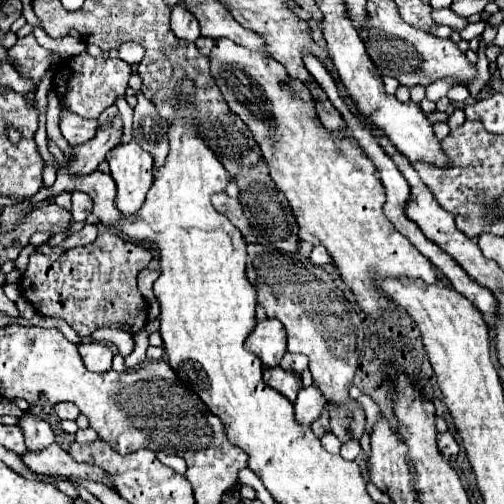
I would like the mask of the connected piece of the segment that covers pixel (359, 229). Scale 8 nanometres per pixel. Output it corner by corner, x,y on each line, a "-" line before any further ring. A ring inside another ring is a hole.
228,38
214,40
214,48
208,54
208,60
210,60
212,78
216,80
216,86
220,88
228,108
236,116
240,116
242,122
252,130
252,136
256,144
260,146
260,152
268,164
274,184
286,194
290,208
300,226
300,232
298,232
300,240
312,242
314,246
324,246
332,254
336,268
342,274
342,280
346,282
346,286
352,288
352,292
358,298
358,304
362,306
366,314
370,314
372,318
380,318
384,314
384,308
394,306
388,298
384,298
376,282
370,280
368,274
372,270
378,276
394,276
394,278
410,276
410,278
420,278
428,284
440,278
432,262
428,262
408,242
408,238
404,238
386,218
384,214
386,196
384,196
382,182
378,178
378,170
372,166
366,154
358,148
356,140
336,138
322,126
314,110
314,98
300,80
288,78
284,66
280,66
272,56
236,46

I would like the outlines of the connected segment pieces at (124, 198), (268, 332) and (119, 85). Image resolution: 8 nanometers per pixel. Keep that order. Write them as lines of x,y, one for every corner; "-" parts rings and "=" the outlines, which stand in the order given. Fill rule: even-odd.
136,142
116,146
108,154
108,164
112,170
112,178
118,186
116,208
124,216
132,216
144,204
146,192
152,186
152,156
142,150
=
272,318
258,322
246,340
246,348
252,354
256,354
266,368
278,366
286,352
286,338
282,324
=
82,52
78,56
64,60
56,68
52,88
56,90
62,108
68,108
70,112
74,112
82,118
98,118
108,106
112,106
116,102
116,98
126,94
130,72
132,72
132,68
126,62
122,62
120,58
110,58
110,56
94,58
88,52

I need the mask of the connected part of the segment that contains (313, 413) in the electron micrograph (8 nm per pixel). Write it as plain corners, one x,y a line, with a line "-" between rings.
316,384
302,388
294,402
298,422
304,426
310,426
310,422
314,422
320,416
320,412
324,410
326,404
328,404
328,400
324,398
324,394
320,392
320,388

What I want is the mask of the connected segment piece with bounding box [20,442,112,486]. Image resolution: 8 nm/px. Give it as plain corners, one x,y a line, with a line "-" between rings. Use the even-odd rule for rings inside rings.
56,442
42,448
42,450
36,450
36,452
26,450
20,458
32,472
38,472
38,474
64,476
64,478
84,478
84,480
96,480
96,482
102,482
106,486
112,486
112,482
108,482
108,478
104,478
104,472
98,466
76,462

